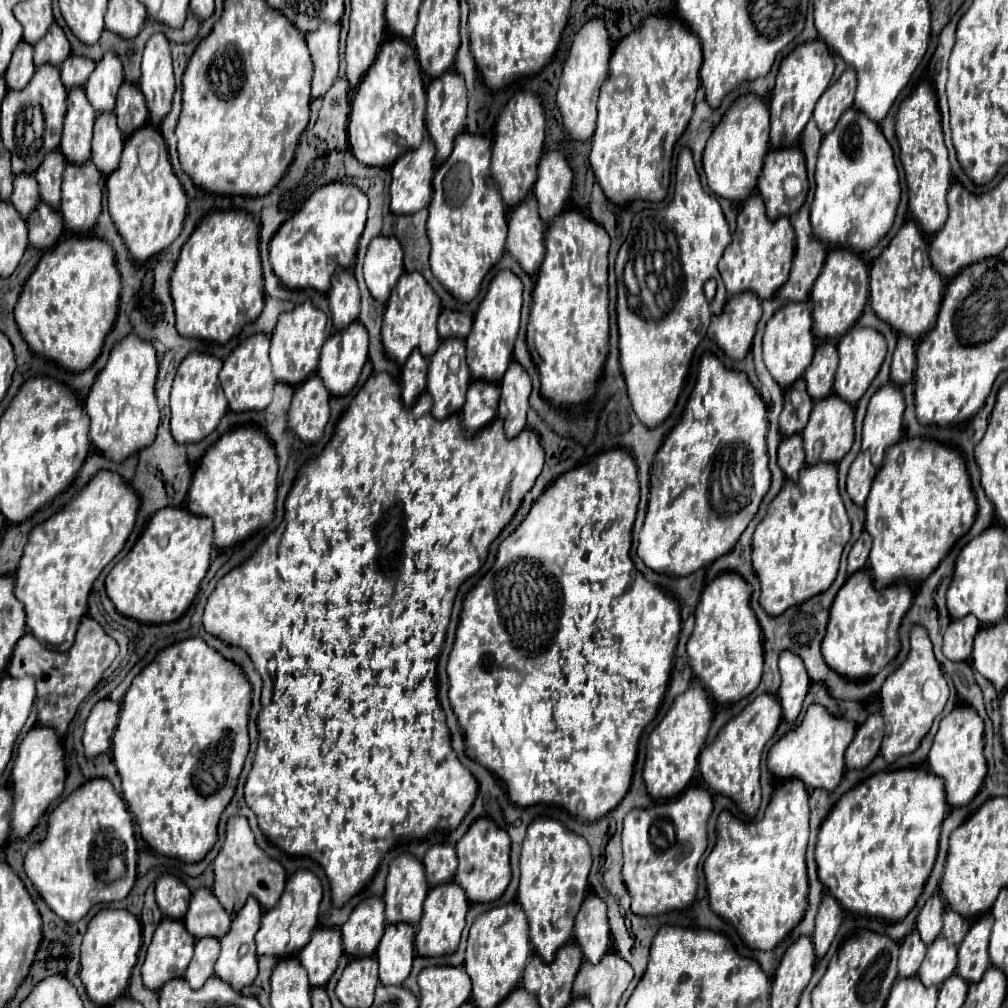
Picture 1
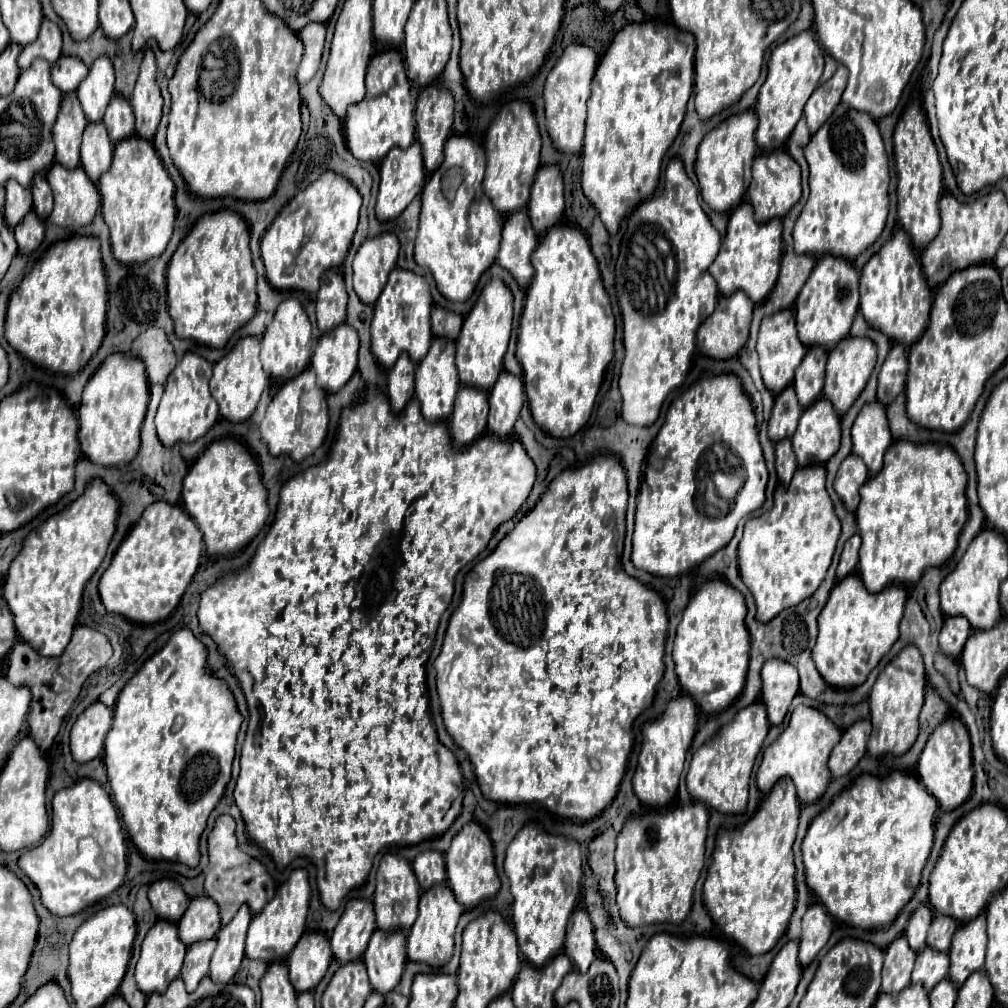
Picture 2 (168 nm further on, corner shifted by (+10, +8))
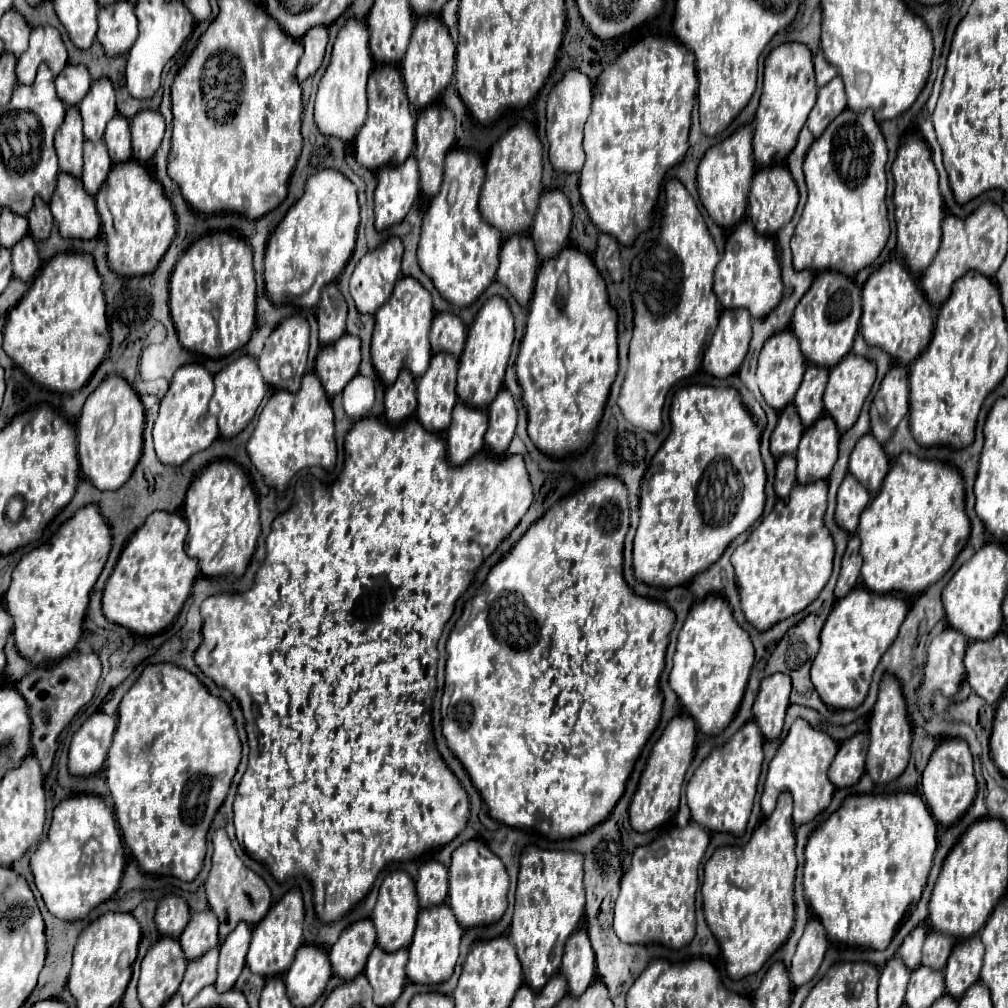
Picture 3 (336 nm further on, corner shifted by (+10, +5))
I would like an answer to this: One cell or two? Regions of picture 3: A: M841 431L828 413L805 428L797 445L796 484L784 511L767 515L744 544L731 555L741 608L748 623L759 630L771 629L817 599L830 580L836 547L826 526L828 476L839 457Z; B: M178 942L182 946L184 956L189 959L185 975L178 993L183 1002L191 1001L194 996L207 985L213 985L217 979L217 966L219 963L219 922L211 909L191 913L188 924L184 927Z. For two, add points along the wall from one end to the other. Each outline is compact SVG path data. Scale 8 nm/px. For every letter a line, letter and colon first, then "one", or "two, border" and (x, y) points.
A: two, border (826, 480), (820, 478), (808, 482), (797, 482)
B: two, border (218, 946), (213, 946), (198, 957), (189, 960)

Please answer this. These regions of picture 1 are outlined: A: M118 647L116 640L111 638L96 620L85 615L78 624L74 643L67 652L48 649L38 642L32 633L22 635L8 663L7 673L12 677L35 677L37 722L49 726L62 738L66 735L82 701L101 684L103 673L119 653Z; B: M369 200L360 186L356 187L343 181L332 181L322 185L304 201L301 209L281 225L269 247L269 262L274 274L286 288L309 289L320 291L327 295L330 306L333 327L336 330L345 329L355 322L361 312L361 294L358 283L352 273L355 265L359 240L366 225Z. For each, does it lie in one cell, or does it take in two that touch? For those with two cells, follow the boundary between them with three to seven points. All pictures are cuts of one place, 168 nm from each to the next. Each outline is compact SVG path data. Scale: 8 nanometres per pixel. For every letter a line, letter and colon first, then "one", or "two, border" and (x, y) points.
A: one
B: two, border (352, 269), (340, 267), (330, 278), (330, 287), (326, 294)

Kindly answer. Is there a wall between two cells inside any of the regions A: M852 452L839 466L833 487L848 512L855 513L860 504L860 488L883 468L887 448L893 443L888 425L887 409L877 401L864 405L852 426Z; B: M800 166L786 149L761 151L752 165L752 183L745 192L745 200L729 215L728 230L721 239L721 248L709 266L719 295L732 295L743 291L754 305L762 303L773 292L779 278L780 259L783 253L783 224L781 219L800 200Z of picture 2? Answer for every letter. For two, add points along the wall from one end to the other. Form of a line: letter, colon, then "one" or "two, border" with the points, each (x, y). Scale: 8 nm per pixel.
A: two, border (851, 453), (857, 455), (864, 462), (869, 476)
B: two, border (750, 203), (754, 218), (757, 221), (763, 222), (774, 217), (780, 219)

